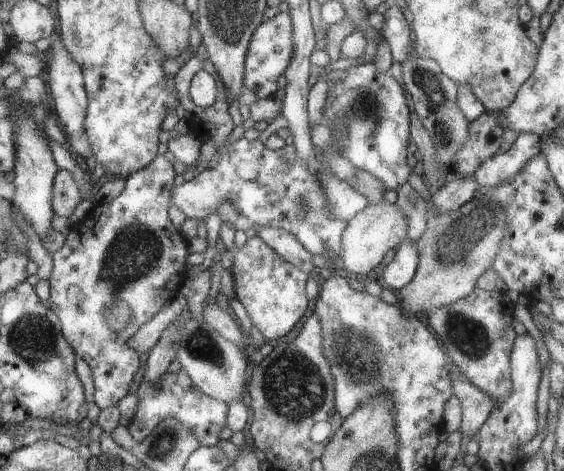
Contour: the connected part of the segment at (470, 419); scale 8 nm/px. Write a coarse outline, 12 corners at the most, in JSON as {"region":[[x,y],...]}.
{"region":[[446,357],[453,393],[463,409],[458,430],[474,439],[495,403]]}

